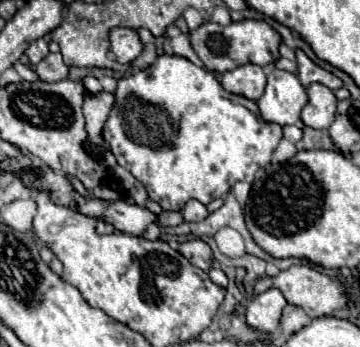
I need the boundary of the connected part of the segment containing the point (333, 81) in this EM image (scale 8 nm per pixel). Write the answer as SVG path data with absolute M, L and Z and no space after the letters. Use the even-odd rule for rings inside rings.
M297 50L297 64L299 64L299 80L301 80L301 84L307 88L309 84L313 84L313 82L319 82L319 84L325 84L327 88L331 88L331 90L337 90L337 88L341 88L343 86L343 82L335 76L335 74L331 74L331 72L327 72L327 70L323 70L321 66L317 66L313 60L309 60L301 50Z

